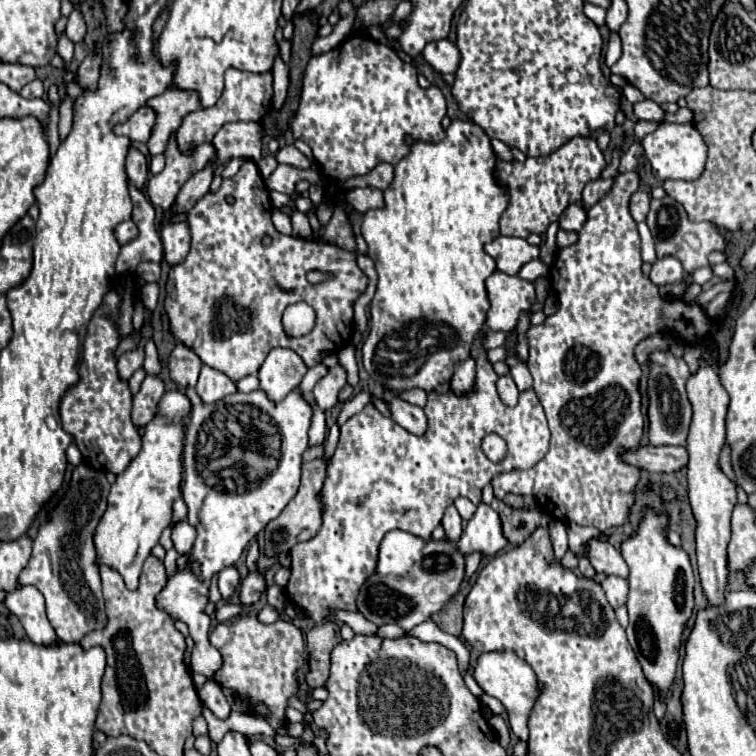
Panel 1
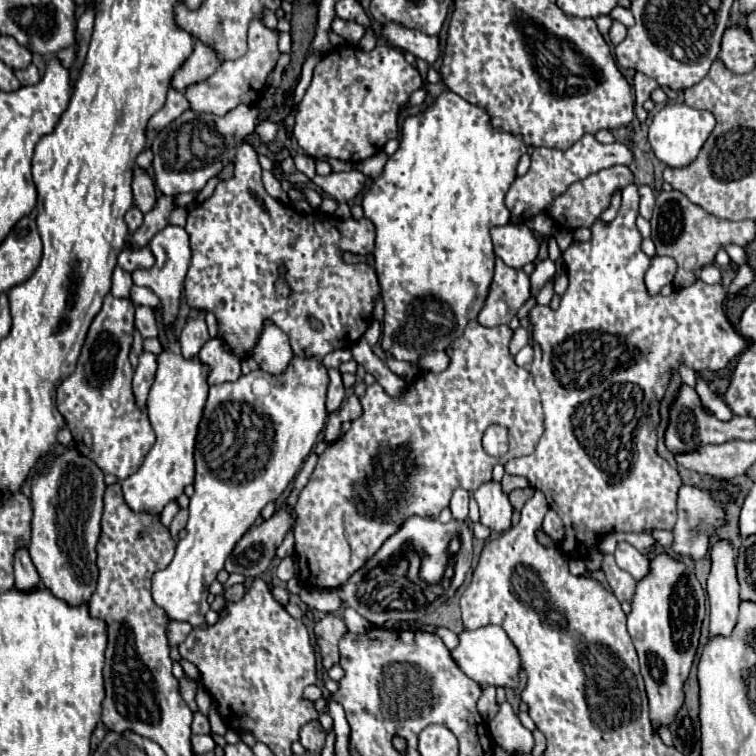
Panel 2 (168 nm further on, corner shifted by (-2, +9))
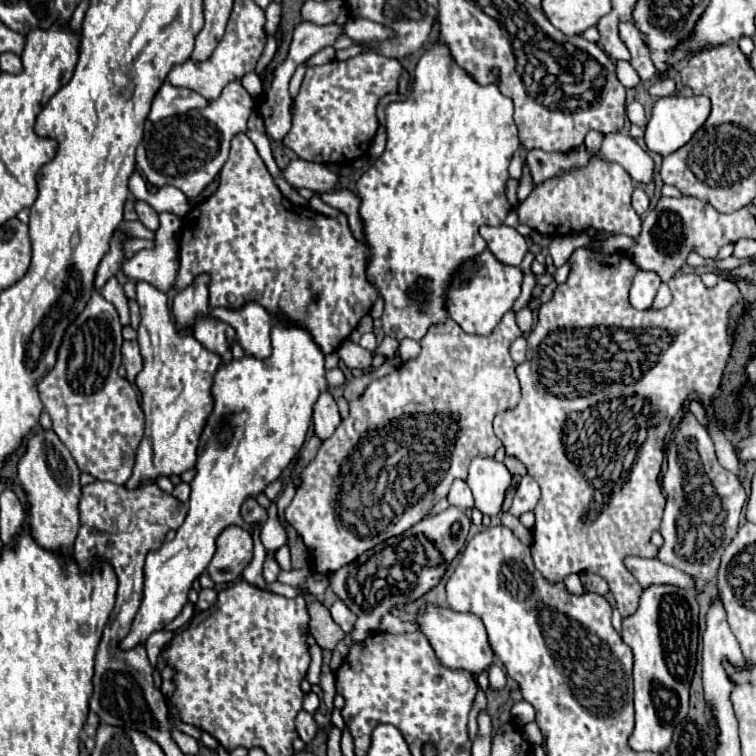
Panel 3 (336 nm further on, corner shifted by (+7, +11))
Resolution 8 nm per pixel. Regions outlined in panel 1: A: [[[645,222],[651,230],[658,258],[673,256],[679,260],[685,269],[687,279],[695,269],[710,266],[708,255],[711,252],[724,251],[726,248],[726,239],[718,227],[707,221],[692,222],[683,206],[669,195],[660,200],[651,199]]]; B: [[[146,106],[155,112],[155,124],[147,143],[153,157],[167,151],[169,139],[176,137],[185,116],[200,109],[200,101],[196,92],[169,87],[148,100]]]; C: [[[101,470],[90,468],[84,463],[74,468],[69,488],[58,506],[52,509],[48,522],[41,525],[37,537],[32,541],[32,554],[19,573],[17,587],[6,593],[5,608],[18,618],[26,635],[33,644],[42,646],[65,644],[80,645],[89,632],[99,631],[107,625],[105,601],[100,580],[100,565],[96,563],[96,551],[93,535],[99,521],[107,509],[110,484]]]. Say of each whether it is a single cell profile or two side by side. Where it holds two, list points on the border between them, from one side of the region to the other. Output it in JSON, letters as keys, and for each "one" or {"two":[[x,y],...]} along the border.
{"A":"one","B":"one","C":{"two":[[17,587],[32,585],[42,595],[46,618],[60,641]]}}

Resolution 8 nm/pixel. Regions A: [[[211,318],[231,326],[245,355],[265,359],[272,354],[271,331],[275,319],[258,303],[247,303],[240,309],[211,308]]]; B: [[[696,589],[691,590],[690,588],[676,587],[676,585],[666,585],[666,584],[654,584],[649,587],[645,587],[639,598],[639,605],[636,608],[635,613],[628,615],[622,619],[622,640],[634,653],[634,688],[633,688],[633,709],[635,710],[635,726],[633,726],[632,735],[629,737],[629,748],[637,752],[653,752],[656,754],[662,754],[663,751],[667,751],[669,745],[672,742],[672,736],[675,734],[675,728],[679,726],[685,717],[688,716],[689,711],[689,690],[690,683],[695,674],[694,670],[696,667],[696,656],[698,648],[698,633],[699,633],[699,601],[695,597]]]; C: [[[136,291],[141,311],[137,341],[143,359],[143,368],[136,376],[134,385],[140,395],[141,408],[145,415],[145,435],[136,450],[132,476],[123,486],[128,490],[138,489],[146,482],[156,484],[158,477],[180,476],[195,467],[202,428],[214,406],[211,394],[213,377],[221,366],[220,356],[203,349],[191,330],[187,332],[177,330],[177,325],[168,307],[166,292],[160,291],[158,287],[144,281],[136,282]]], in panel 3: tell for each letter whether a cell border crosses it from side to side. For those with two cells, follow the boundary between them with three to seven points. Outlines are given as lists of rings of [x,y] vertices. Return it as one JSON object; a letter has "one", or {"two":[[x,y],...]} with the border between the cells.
{"A":"one","B":"one","C":"one"}

